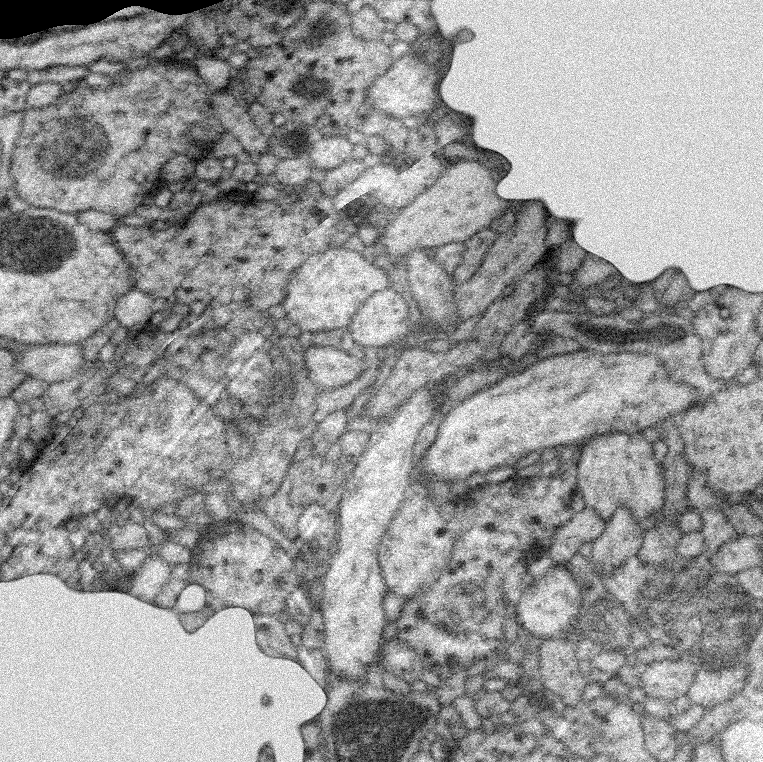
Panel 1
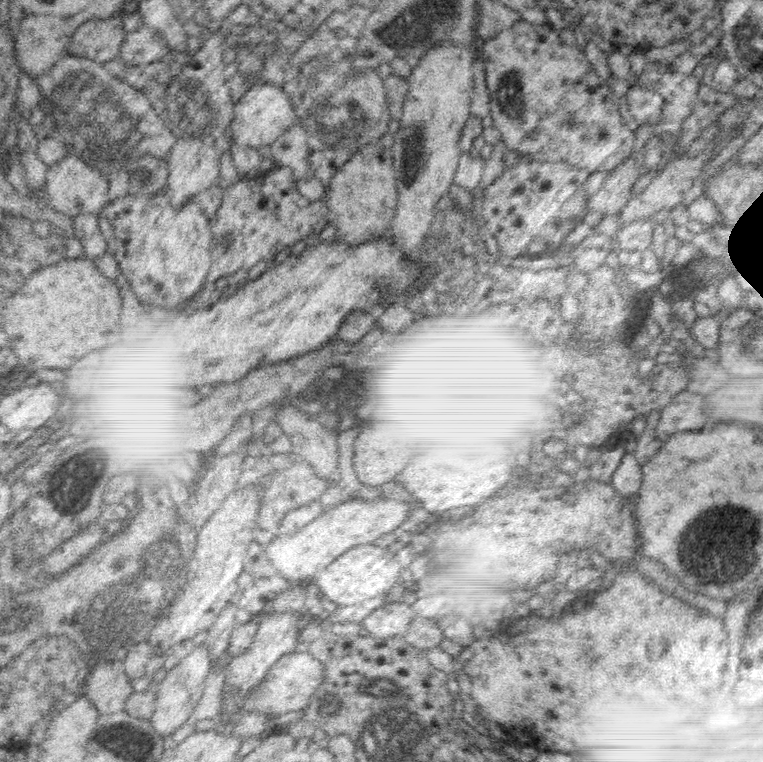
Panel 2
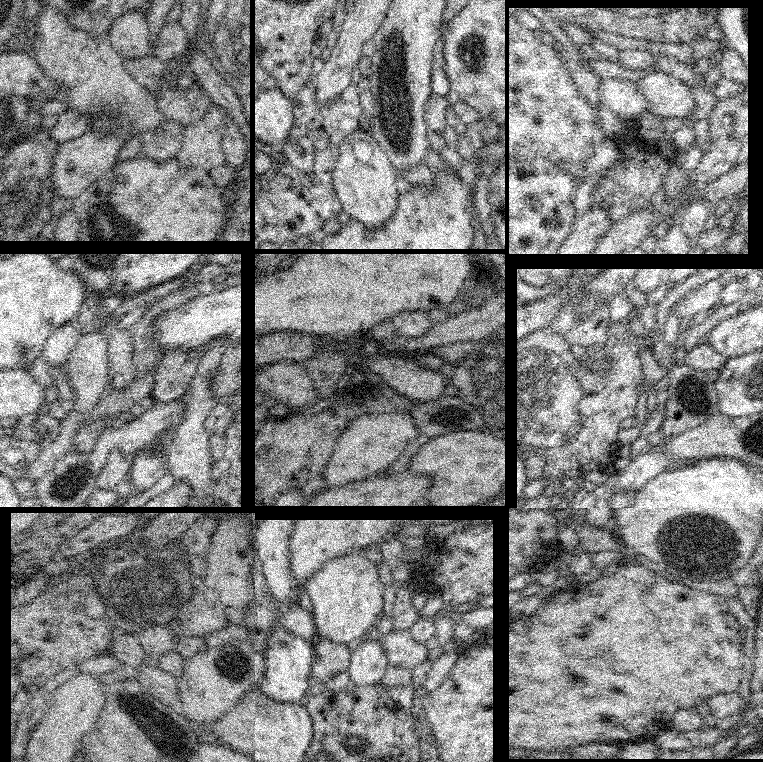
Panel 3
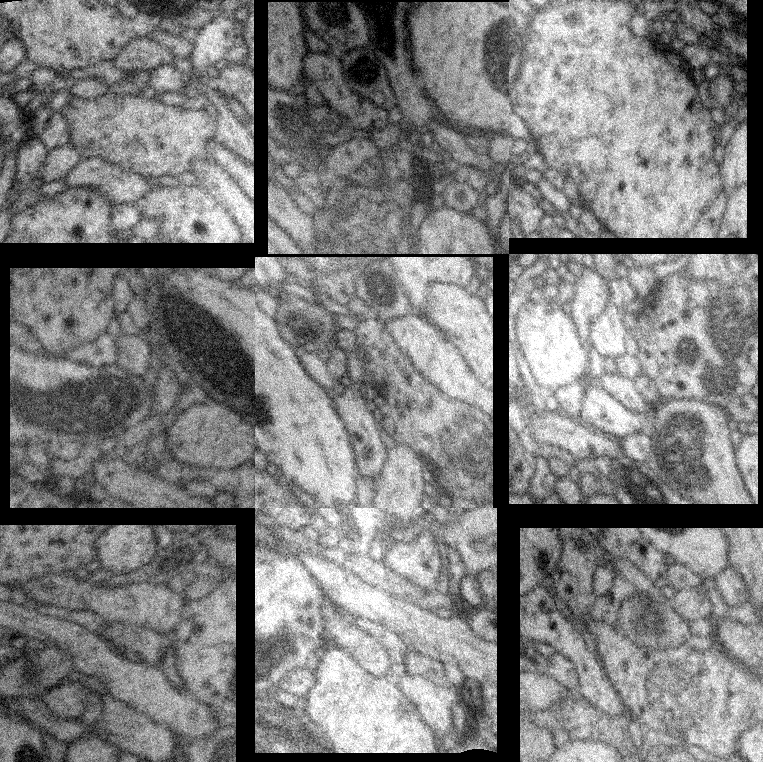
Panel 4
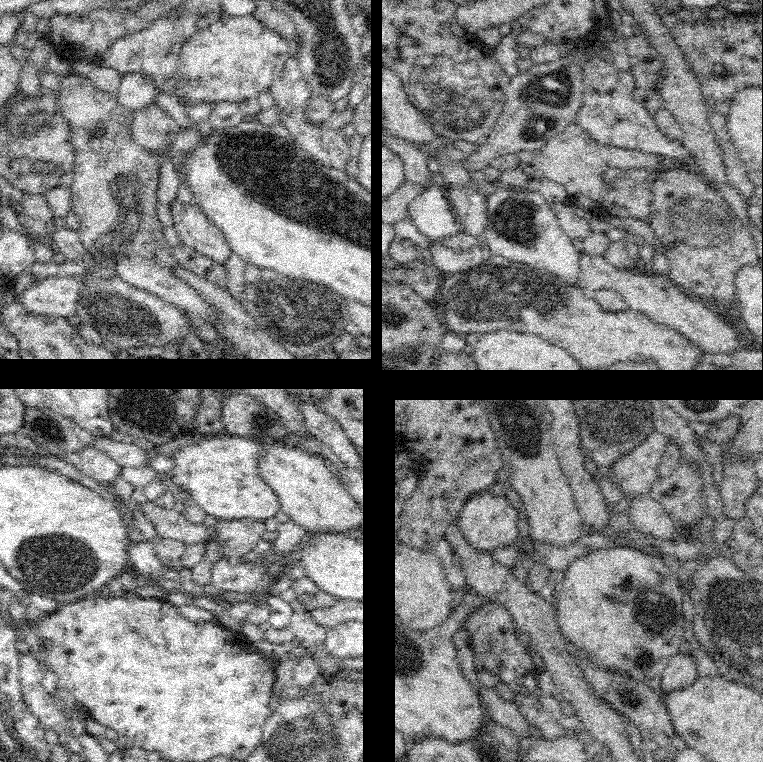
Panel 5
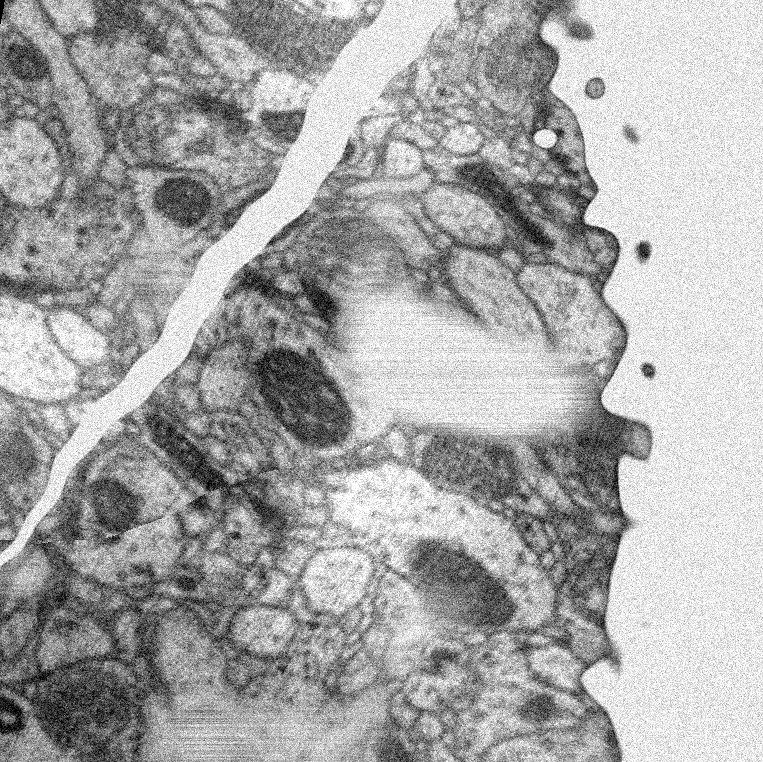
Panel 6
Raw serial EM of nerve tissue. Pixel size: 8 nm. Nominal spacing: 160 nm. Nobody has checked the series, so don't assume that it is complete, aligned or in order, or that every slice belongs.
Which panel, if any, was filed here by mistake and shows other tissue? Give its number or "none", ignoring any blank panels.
none

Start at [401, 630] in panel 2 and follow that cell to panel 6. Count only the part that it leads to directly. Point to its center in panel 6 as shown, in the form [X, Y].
[463, 138]

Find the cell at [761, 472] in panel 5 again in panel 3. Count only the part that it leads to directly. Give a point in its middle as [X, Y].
[15, 73]

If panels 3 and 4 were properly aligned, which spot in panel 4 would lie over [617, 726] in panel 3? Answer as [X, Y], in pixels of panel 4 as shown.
[675, 88]

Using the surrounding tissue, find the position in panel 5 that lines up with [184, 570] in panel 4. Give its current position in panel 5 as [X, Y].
[538, 571]

